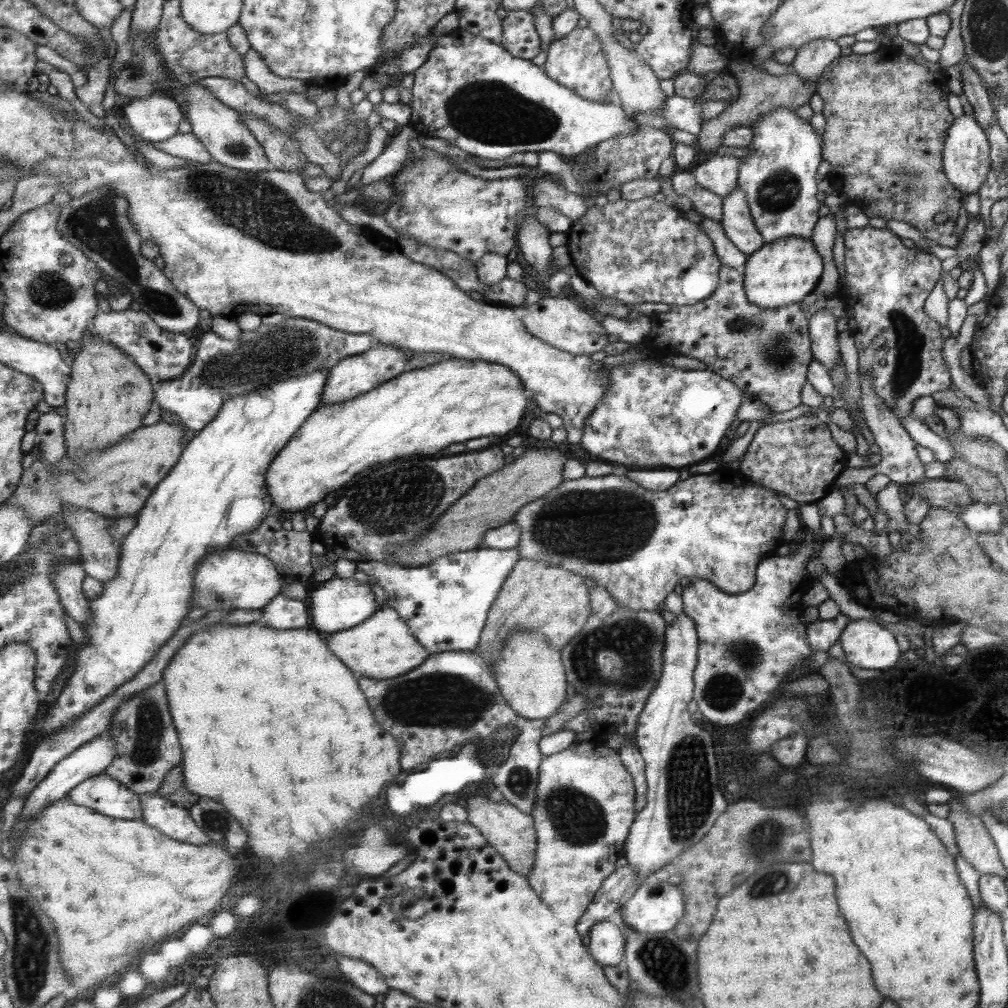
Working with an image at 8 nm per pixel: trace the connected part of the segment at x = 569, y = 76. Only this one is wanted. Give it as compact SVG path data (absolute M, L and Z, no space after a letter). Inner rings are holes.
M575 26L569 34L549 44L543 70L559 84L575 91L584 99L610 102L612 94L614 95L614 84L610 78L610 66L607 64L605 54L602 40L590 27L577 28Z

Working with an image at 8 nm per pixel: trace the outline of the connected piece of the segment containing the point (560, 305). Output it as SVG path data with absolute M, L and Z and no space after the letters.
M562 296L555 298L541 298L535 304L525 307L525 315L522 317L525 330L534 338L541 339L543 343L549 343L558 347L561 351L567 351L572 355L591 355L599 352L607 344L607 330L601 328L587 312L583 312L577 304Z

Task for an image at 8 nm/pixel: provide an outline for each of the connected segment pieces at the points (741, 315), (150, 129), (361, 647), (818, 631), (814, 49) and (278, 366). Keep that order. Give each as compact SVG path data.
M721 264L714 293L692 306L673 306L667 312L651 313L650 330L642 344L655 354L700 360L705 368L734 383L743 395L764 403L771 412L785 412L801 405L801 386L813 353L809 352L809 324L799 305L763 309L749 303L744 268L734 270Z
M157 93L128 100L123 112L133 133L151 143L171 138L184 116L178 100Z
M385 606L361 625L331 634L326 644L332 652L335 650L335 654L339 654L339 658L343 658L343 662L347 662L347 666L351 666L351 670L355 670L355 678L395 678L417 668L430 656L430 652L423 650L422 644L409 633L406 620L394 608Z
M839 613L831 620L819 620L806 625L807 643L810 644L811 650L815 652L826 652L832 644L837 642L839 635L849 619L844 614Z
M815 39L796 50L796 58L791 62L793 72L816 88L819 75L835 58L840 56L841 47L834 40Z
M285 319L276 326L259 325L252 332L241 331L237 341L223 340L211 330L203 334L194 351L193 362L181 376L154 385L154 400L160 411L169 411L187 429L198 431L210 424L231 398L303 373L309 374L315 369L329 370L343 358L365 353L374 345L369 334L346 334L313 319Z

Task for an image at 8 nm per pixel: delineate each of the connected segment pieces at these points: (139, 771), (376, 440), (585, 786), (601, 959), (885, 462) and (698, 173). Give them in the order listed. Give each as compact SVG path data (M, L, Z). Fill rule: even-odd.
M161 681L127 697L127 701L113 715L107 734L113 734L118 747L114 761L106 769L107 775L121 782L136 795L156 792L165 775L182 761L178 731L169 718L169 699Z
M444 357L437 363L405 371L349 402L315 409L271 461L266 474L268 492L271 490L270 498L275 498L272 501L282 517L294 512L304 513L307 506L323 500L327 492L341 488L357 472L379 464L379 460L387 462L399 456L435 454L449 444L483 436L503 436L519 424L525 412L525 404L527 398L522 379L499 363Z
M589 741L573 742L566 750L558 754L551 754L541 762L541 765L538 767L537 797L535 799L534 809L530 816L534 819L534 827L535 830L537 830L538 846L534 850L534 868L530 874L527 875L527 882L529 886L534 889L535 893L539 894L542 901L550 907L550 910L555 914L559 922L567 926L573 926L580 920L583 913L586 912L587 905L590 904L594 898L594 894L602 887L602 883L614 873L615 860L619 858L621 850L625 848L625 838L627 838L627 834L630 832L631 822L634 821L636 816L633 776L626 770L617 751L601 748L601 744L599 744L599 748L596 748L595 744Z
M607 920L597 922L591 926L587 935L587 948L598 960L599 966L619 965L624 955L625 938L615 924Z
M857 374L859 386L861 389L861 403L859 404L861 415L867 425L868 430L873 436L874 443L877 444L880 450L880 463L873 467L875 474L883 474L887 476L891 482L900 484L911 484L923 477L923 464L917 457L915 451L916 442L905 432L901 420L897 416L891 414L889 406L883 404L873 394L871 380L865 374Z
M726 154L711 156L698 164L690 174L701 188L717 194L723 200L733 188L737 187L738 159Z

